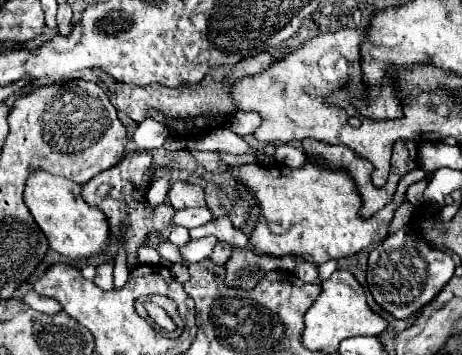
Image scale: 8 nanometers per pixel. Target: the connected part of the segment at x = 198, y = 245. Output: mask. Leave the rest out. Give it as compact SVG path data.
M210 236L210 238L198 238L198 240L190 240L188 244L184 246L178 246L178 252L180 252L180 258L182 258L182 264L190 266L190 264L196 264L196 262L202 262L204 258L208 258L212 254L212 248L216 246L216 238Z

